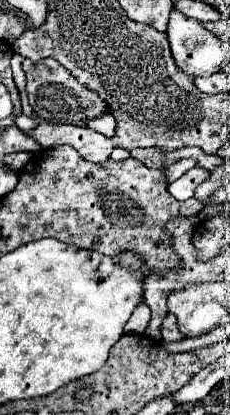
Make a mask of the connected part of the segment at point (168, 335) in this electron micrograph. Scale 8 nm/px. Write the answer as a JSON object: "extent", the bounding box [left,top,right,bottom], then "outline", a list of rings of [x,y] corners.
{"extent":[161,313,185,343],"outline":[[[171,313],[165,317],[165,321],[161,325],[161,333],[163,333],[163,341],[169,341],[169,343],[185,339],[183,333],[179,331],[179,327],[177,327],[177,317],[171,315]]]}

